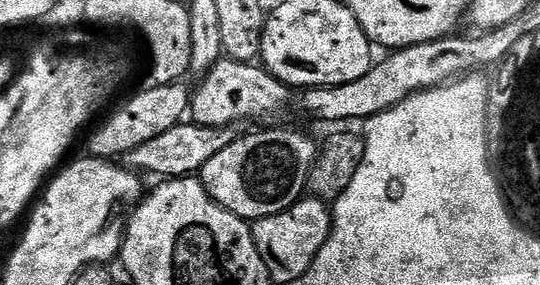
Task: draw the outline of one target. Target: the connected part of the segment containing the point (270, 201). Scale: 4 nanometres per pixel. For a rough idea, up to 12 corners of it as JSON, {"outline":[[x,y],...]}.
{"outline":[[244,133],[203,165],[208,196],[244,220],[304,197],[317,142]]}

